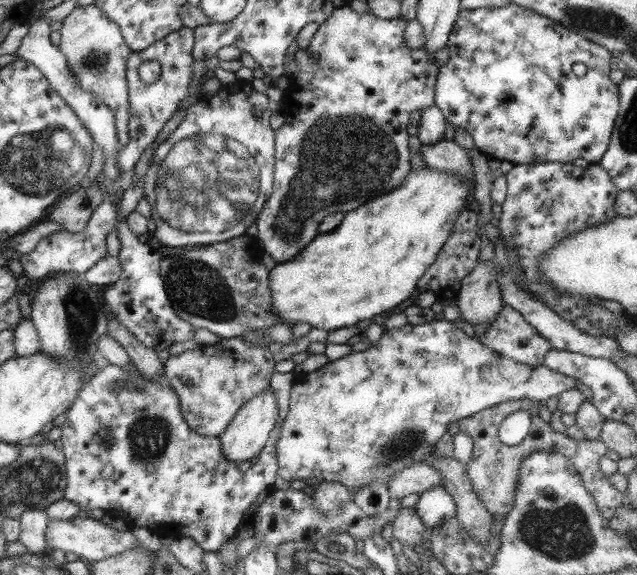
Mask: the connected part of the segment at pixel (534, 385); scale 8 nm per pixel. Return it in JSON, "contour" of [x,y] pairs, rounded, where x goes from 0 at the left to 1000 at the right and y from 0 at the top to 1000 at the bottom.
{"contour":[[[691,550],[681,553],[678,560],[669,560],[669,563],[637,563],[631,570],[622,570],[622,574],[603,574],[600,588],[593,595],[584,595],[571,612],[553,612],[553,616],[543,616],[524,630],[515,626],[515,633],[509,633],[502,643],[496,647],[487,647],[487,650],[465,650],[465,661],[458,668],[458,678],[455,678],[455,692],[452,692],[452,720],[449,727],[443,730],[440,737],[440,751],[436,751],[436,765],[430,769],[430,779],[433,779],[433,803],[436,803],[436,817],[433,824],[455,838],[458,835],[505,835],[505,838],[527,838],[546,852],[562,852],[568,845],[581,845],[587,838],[597,838],[603,845],[609,845],[609,835],[615,828],[622,828],[628,817],[641,814],[644,807],[650,803],[666,803],[681,772],[688,769],[688,762],[700,751],[703,737],[710,734],[719,734],[719,730],[732,730],[763,710],[772,710],[772,706],[782,706],[788,699],[801,699],[801,696],[835,696],[841,703],[851,703],[857,699],[860,692],[867,689],[879,689],[882,682],[889,678],[898,678],[904,675],[904,657],[898,654],[885,654],[879,647],[870,647],[857,637],[823,637],[816,630],[807,630],[801,623],[788,623],[785,616],[772,612],[766,602],[760,602],[754,591],[747,588],[735,588],[722,570],[713,570],[710,567],[713,560],[703,560],[703,557],[694,557]]]}

